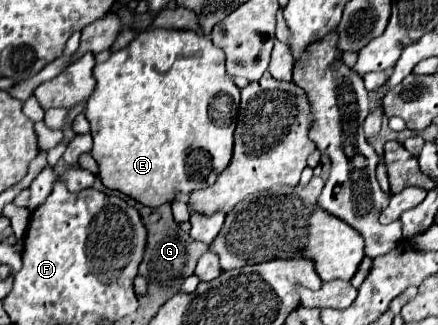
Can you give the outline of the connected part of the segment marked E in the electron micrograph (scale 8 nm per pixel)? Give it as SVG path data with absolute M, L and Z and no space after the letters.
M147 28L147 30L139 32L129 46L125 46L119 52L113 52L107 62L97 64L93 68L93 76L97 80L97 86L95 86L93 94L89 96L89 100L87 100L85 116L87 116L89 124L91 124L91 136L93 136L91 156L99 164L99 178L101 178L105 188L119 190L119 192L131 196L133 200L141 202L143 206L155 208L155 206L161 206L165 202L173 202L177 194L191 194L193 190L211 186L217 180L217 176L225 170L225 166L229 166L231 156L233 156L233 132L235 132L235 126L237 126L235 100L239 100L239 88L235 86L233 78L225 70L225 54L223 54L223 50L217 48L211 42L209 36L201 36L201 34L191 32L191 30Z

